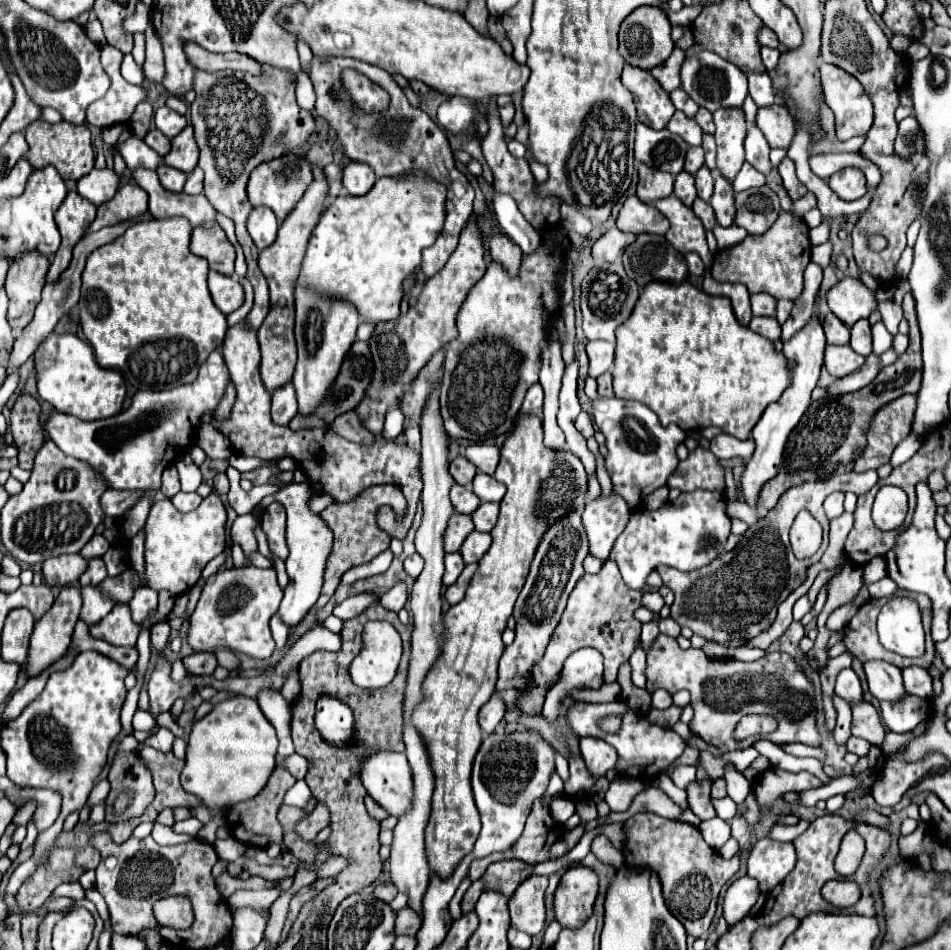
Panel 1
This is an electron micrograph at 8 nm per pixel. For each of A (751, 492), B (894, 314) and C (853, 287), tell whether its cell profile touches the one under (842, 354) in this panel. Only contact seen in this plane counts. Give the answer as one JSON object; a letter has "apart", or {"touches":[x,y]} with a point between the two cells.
{"A":{"touches":[823,354]},"B":"apart","C":"apart"}

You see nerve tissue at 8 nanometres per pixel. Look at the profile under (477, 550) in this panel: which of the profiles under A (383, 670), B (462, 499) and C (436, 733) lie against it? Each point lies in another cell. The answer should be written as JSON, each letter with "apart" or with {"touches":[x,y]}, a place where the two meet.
{"A":"apart","B":"apart","C":{"touches":[488,547]}}

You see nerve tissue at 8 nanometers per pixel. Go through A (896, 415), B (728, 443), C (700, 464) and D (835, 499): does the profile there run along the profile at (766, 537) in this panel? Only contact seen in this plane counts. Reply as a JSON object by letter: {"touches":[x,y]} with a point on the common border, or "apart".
{"A":{"touches":[864,471]},"B":"apart","C":"apart","D":{"touches":[824,501]}}

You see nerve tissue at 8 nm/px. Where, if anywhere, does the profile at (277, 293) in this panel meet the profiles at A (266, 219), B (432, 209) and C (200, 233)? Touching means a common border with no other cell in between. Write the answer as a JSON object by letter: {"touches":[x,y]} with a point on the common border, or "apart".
{"A":{"touches":[274,239]},"B":{"touches":[307,244]},"C":"apart"}

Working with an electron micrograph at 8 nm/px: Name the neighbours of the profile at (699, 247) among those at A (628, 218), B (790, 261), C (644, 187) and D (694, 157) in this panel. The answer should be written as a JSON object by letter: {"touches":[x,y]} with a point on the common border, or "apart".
{"A":{"touches":[664,216]},"B":{"touches":[712,261]},"C":{"touches":[662,198]},"D":"apart"}

